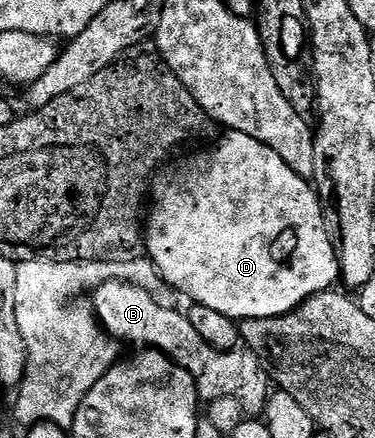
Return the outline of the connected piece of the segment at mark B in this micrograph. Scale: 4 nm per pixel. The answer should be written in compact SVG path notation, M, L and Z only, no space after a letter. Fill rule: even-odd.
M109 280L100 284L92 293L91 307L101 327L114 340L130 340L133 344L141 344L137 346L159 351L187 370L202 401L210 402L226 396L237 399L246 413L264 413L265 403L271 395L271 377L261 359L248 348L238 346L231 352L217 352L203 342L203 337L195 331L195 326L191 326L184 311L163 307L146 288L129 284L126 280Z

